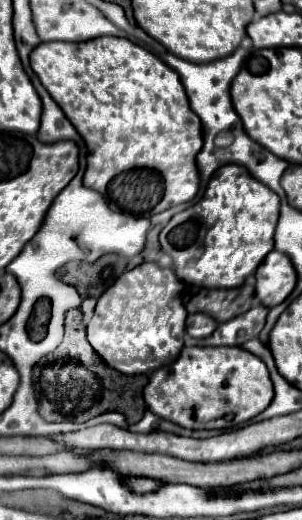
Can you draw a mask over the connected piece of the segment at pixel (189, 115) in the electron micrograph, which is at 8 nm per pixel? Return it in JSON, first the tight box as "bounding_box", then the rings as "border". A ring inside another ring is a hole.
{"bounding_box":[31,36,203,218],"border":[[[103,36],[103,38],[93,38],[87,42],[41,42],[39,48],[35,48],[31,52],[31,68],[35,70],[35,74],[39,76],[41,84],[47,88],[47,92],[51,94],[51,98],[63,108],[65,116],[71,120],[71,124],[75,126],[75,130],[83,136],[89,156],[87,156],[87,170],[85,170],[85,178],[83,184],[87,188],[93,188],[95,192],[99,192],[105,202],[111,206],[111,210],[115,212],[123,212],[127,216],[143,216],[143,218],[151,218],[153,214],[159,214],[171,206],[177,204],[185,204],[191,202],[197,192],[199,192],[199,170],[197,170],[197,154],[203,148],[203,128],[201,128],[201,120],[199,116],[191,110],[187,94],[183,90],[181,78],[173,72],[173,68],[169,68],[165,62],[161,62],[155,54],[147,52],[145,48],[133,44],[127,38],[113,38],[113,36]],[[133,170],[141,170],[141,178],[117,178],[117,176],[131,176],[129,172]]]}

